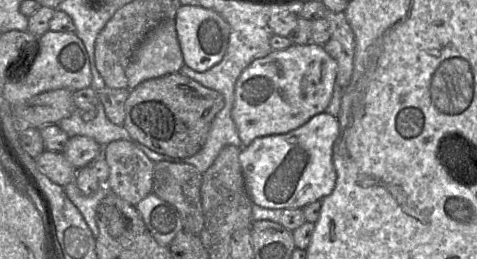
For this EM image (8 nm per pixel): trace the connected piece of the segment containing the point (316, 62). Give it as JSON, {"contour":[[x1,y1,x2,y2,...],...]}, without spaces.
{"contour":[[292,43,286,49,272,50,265,57,251,62,235,83,232,107,232,118,242,146,248,146,257,137,287,133,303,125,314,115,324,112,336,85,337,69,337,60,330,56,322,45,315,43]]}

